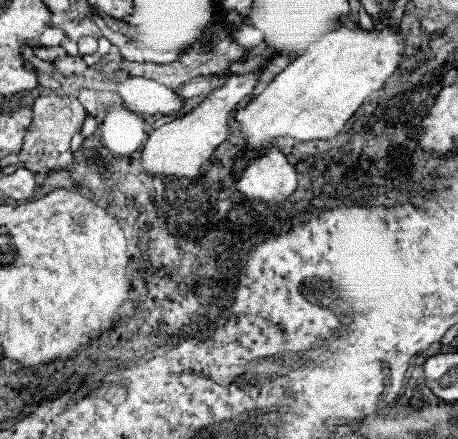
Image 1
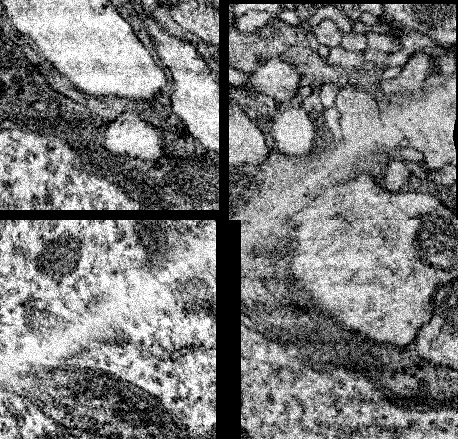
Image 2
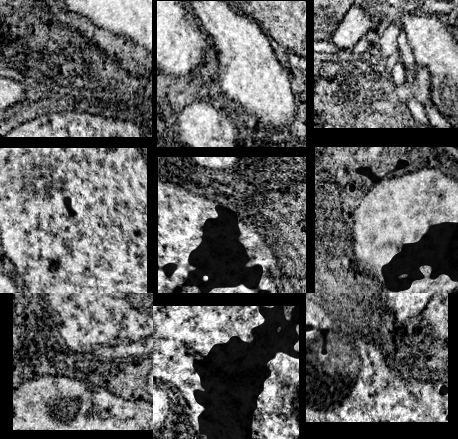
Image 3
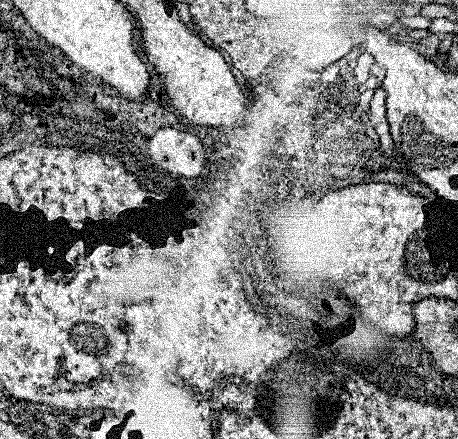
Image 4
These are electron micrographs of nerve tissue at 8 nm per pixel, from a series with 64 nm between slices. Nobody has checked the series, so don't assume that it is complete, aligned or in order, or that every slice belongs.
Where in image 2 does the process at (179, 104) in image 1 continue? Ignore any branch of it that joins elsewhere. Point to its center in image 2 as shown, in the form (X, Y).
(279, 80)

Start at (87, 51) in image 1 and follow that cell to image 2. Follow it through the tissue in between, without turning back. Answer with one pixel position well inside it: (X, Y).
(328, 35)

